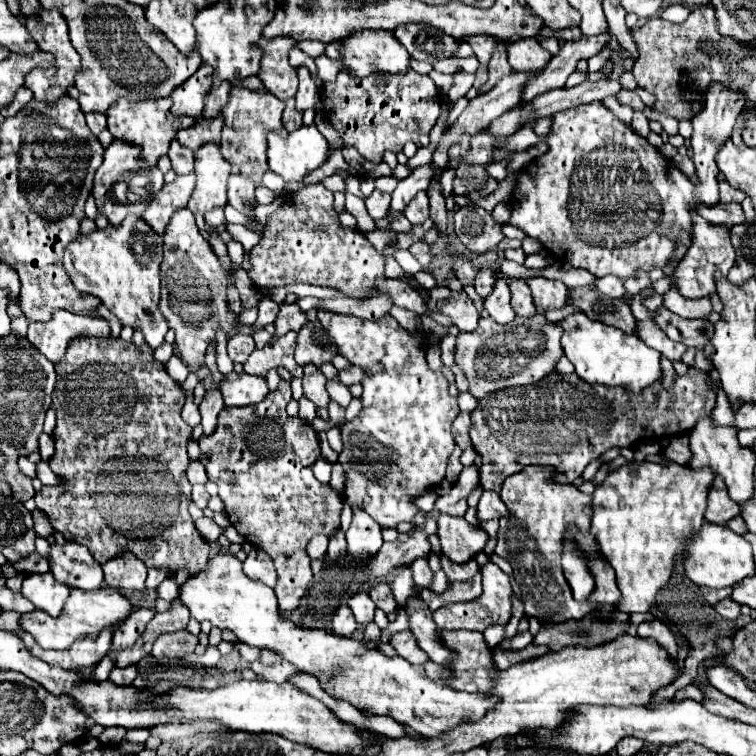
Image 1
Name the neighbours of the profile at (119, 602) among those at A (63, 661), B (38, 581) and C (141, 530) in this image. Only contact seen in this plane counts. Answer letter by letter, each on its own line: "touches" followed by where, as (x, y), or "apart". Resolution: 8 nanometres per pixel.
A: touches (73, 642)
B: touches (59, 612)
C: apart

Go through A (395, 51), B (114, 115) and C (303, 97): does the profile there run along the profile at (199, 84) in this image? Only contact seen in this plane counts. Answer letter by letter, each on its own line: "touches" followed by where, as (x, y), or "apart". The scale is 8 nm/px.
A: apart
B: touches (170, 109)
C: apart

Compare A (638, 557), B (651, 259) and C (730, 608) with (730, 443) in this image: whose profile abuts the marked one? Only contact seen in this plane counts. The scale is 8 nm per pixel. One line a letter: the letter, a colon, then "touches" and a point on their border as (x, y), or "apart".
A: touches (702, 467)
B: apart
C: apart

